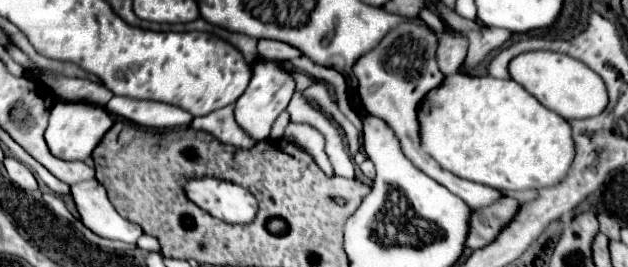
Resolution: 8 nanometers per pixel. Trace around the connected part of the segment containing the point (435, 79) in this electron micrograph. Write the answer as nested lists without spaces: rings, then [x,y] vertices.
[[[413,24],[399,26],[399,30],[393,30],[391,34],[387,34],[387,38],[383,38],[379,48],[371,50],[371,54],[367,54],[367,58],[361,58],[355,64],[355,76],[359,80],[359,96],[361,96],[367,112],[383,118],[395,130],[395,134],[401,142],[403,154],[419,170],[423,170],[427,176],[431,176],[433,180],[443,184],[449,192],[457,194],[471,210],[491,206],[499,198],[503,198],[503,194],[495,188],[489,188],[489,186],[483,186],[477,182],[467,182],[467,180],[443,170],[421,146],[421,128],[419,128],[419,120],[417,120],[419,102],[427,96],[427,92],[431,92],[445,80],[445,76],[439,72],[437,62],[435,62],[435,36],[429,30],[417,28]]]

